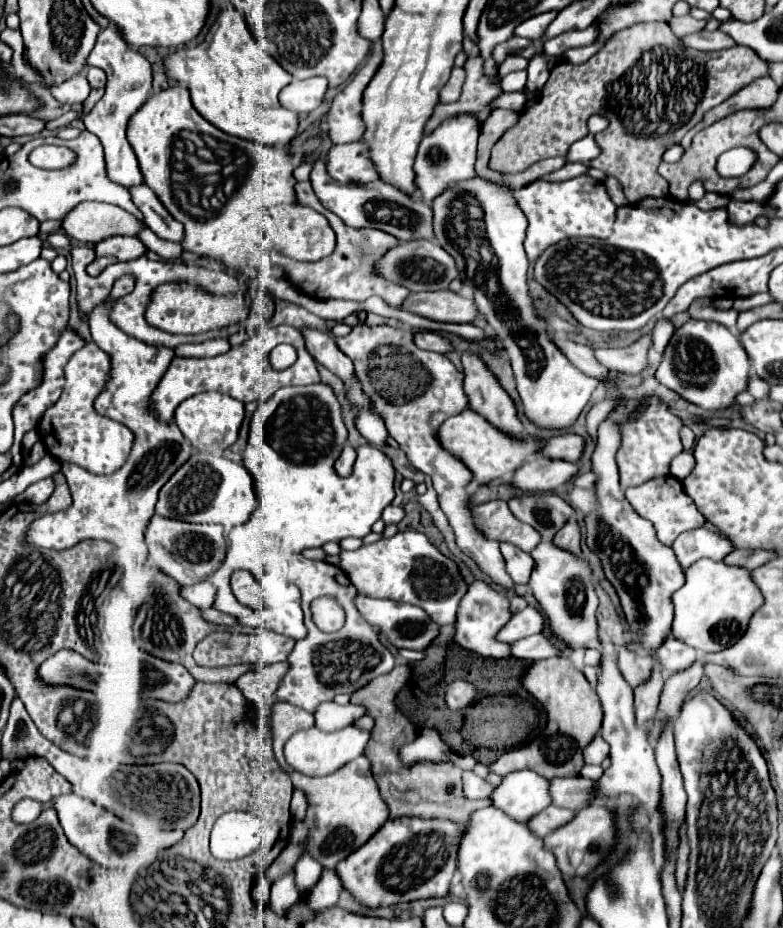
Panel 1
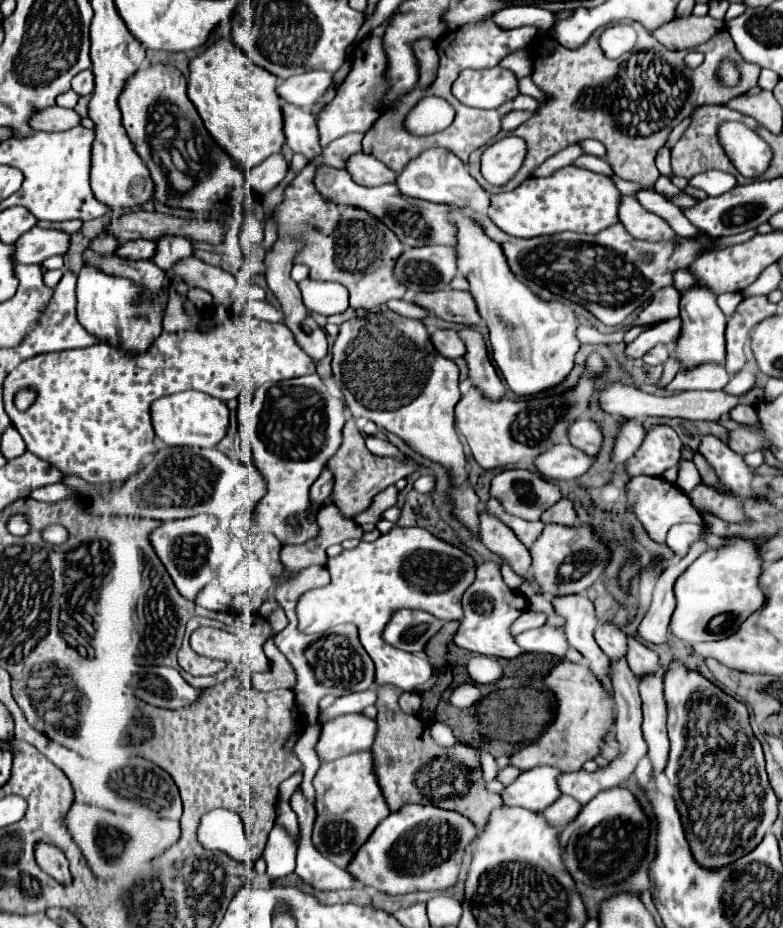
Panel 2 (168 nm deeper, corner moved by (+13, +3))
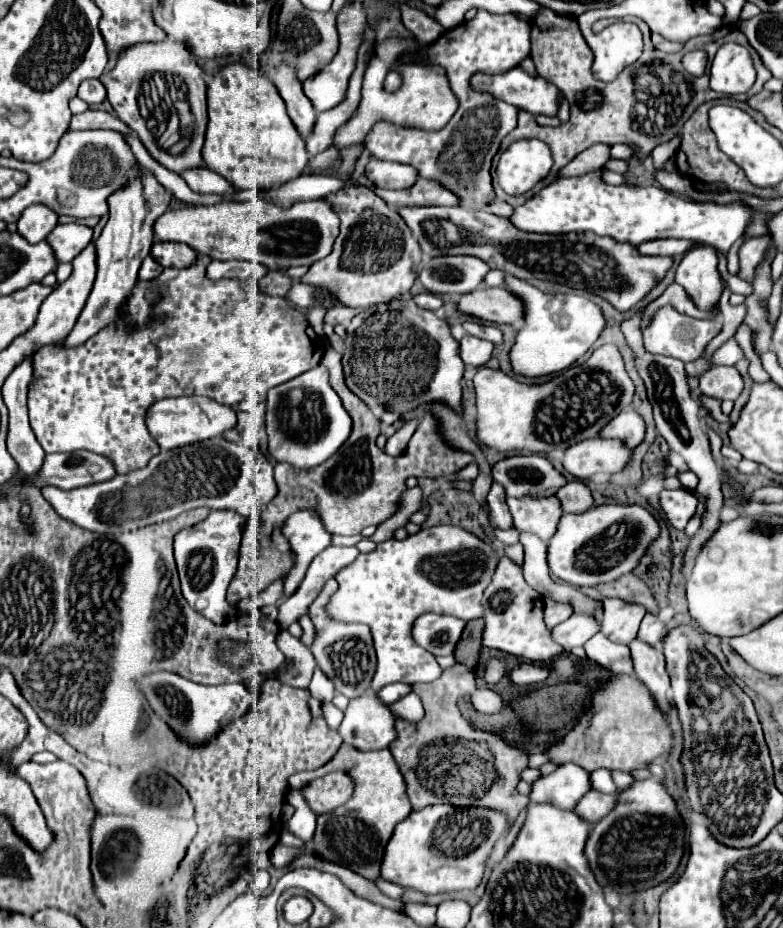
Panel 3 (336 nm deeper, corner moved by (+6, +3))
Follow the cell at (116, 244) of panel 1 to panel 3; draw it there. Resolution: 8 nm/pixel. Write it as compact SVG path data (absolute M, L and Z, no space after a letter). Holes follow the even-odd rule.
M154 243L152 257L162 267L186 269L186 267L192 267L196 263L198 253L194 249L190 249L186 243Z

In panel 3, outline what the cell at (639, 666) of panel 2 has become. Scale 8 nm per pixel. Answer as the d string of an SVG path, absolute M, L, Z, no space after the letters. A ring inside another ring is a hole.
M646 613L638 631L638 639L650 643L650 645L658 645L658 641L662 641L662 637L666 635L666 627L664 623L654 615L654 613Z

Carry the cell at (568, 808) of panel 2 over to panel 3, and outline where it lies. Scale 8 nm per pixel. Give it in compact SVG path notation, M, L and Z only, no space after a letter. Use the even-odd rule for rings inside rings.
M592 791L592 793L586 793L580 803L576 805L576 813L580 813L582 819L590 821L590 823L596 823L600 819L604 819L610 811L612 811L612 805L616 805L618 801L618 793L614 795L604 795L600 791Z

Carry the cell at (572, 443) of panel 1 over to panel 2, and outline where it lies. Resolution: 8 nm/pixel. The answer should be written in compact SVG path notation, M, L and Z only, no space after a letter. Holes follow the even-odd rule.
M579 419L569 427L567 439L573 447L581 449L583 453L597 455L601 441L603 441L603 435L601 435L597 423L593 423L591 419Z

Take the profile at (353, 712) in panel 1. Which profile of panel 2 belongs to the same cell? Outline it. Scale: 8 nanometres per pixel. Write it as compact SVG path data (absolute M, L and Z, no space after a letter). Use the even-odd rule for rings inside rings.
M367 689L361 693L349 693L345 697L335 699L335 703L329 705L327 709L321 709L317 721L319 725L323 725L325 721L331 721L333 717L339 717L345 713L361 713L367 705L373 705L375 699L377 699L377 693L373 689Z

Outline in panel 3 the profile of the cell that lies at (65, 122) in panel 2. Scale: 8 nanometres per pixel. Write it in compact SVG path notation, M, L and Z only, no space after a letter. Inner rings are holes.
M88 109L86 113L74 115L70 129L114 129L124 135L134 135L134 131L128 129L128 125L124 125L118 117L114 117L108 111L100 111L100 109L96 109L96 111Z

